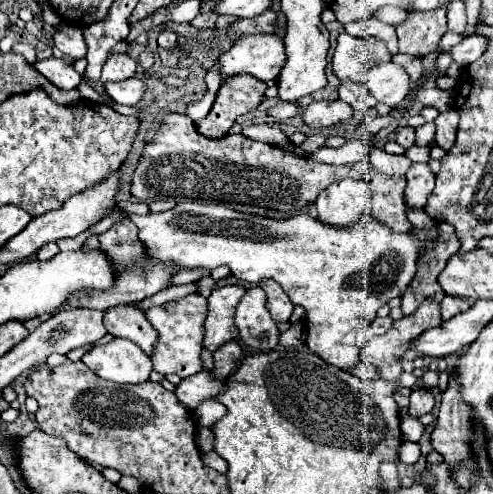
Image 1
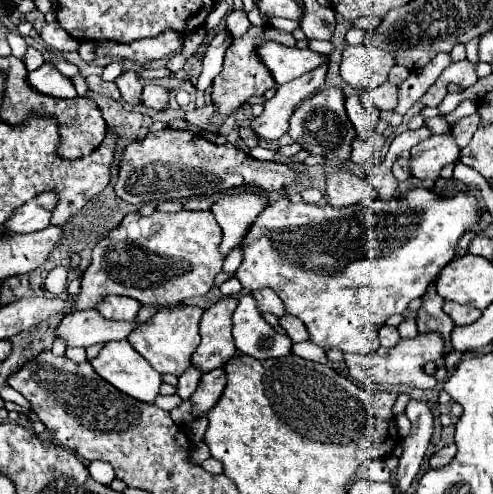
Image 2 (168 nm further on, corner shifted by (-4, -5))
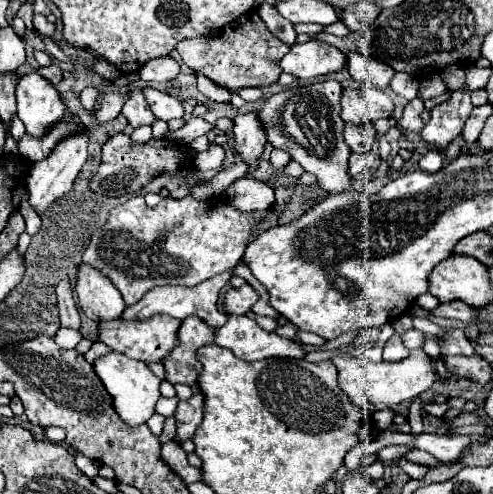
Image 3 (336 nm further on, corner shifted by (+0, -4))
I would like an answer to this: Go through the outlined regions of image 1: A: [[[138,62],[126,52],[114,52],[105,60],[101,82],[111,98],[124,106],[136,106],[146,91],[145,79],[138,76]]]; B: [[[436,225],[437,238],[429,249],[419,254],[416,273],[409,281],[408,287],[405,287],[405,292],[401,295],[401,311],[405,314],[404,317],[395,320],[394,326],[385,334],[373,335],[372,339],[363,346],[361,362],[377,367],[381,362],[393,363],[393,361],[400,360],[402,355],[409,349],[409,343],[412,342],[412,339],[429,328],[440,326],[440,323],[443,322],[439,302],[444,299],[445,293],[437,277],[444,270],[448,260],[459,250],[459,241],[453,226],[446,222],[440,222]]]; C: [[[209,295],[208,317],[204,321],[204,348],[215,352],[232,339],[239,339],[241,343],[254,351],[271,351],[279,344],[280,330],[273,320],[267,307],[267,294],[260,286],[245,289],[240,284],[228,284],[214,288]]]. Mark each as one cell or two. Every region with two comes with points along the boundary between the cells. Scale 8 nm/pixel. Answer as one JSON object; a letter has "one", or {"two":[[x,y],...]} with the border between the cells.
{"A":{"two":[[137,76],[120,79],[103,83]]},"B":{"two":[[438,302],[432,297],[426,297],[410,314],[404,315]]},"C":{"two":[[246,289],[239,299],[234,313],[234,324],[238,337]]}}

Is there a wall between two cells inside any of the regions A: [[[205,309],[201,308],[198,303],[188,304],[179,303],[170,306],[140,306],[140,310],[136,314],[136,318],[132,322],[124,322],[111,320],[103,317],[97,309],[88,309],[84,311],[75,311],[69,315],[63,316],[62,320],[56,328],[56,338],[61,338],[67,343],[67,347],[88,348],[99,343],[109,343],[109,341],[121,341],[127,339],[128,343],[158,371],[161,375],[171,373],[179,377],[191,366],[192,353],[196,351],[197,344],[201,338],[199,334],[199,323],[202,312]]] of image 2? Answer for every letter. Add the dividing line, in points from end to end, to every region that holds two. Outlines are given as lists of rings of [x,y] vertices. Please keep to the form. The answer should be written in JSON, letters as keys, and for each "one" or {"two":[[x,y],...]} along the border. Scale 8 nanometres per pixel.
{"A":{"two":[[186,303],[170,309],[161,309],[137,326],[127,338]]}}

